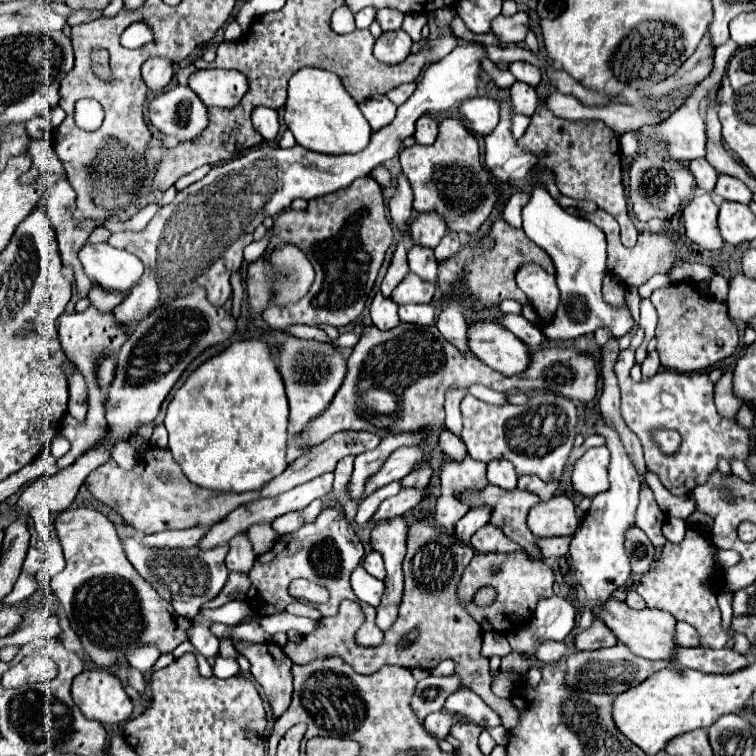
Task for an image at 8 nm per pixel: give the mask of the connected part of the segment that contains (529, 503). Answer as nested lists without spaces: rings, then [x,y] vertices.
[[[488,485],[484,491],[476,493],[466,493],[462,495],[470,507],[476,505],[490,505],[492,507],[492,517],[490,523],[498,525],[512,541],[516,541],[532,559],[542,559],[540,551],[536,547],[536,537],[530,533],[526,525],[528,511],[538,503],[536,495],[530,491],[504,491],[500,487]]]

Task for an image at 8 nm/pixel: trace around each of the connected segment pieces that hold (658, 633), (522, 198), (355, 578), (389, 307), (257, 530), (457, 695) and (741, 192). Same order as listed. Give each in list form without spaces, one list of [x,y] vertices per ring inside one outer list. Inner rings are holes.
[[[614,597],[608,599],[604,603],[604,607],[598,611],[600,619],[604,623],[608,623],[608,627],[614,631],[614,635],[618,637],[620,643],[624,643],[626,647],[630,647],[632,653],[650,659],[650,661],[658,661],[658,659],[672,659],[674,651],[676,651],[676,641],[674,641],[674,627],[676,627],[676,619],[672,615],[668,615],[668,611],[660,611],[660,609],[630,609],[626,603],[616,601]]]
[[[518,191],[514,193],[506,207],[504,207],[504,217],[508,223],[512,223],[512,227],[522,227],[522,207],[530,201],[530,193],[524,193],[524,191]]]
[[[358,565],[352,571],[350,583],[352,583],[352,591],[358,595],[360,601],[364,601],[364,603],[368,603],[372,607],[378,607],[380,597],[384,593],[384,581],[378,581],[362,565]]]
[[[376,293],[374,301],[370,305],[370,317],[378,329],[394,329],[400,323],[398,321],[398,305],[380,293]]]
[[[258,523],[258,525],[252,525],[248,529],[248,537],[254,545],[254,553],[260,555],[264,551],[268,551],[272,547],[272,543],[276,543],[278,535],[276,531],[272,531],[272,525],[270,523]]]
[[[460,687],[460,691],[454,691],[444,705],[448,711],[452,713],[460,713],[466,719],[474,721],[476,725],[481,727],[498,727],[500,725],[500,717],[488,707],[484,705],[484,701],[470,689]]]
[[[730,175],[718,177],[714,193],[724,197],[726,201],[736,201],[736,203],[742,203],[742,205],[748,205],[752,201],[752,191],[740,179],[734,179]]]

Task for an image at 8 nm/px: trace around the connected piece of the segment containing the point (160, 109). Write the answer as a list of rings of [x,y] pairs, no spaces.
[[[172,87],[148,103],[150,123],[178,141],[194,139],[208,125],[208,109],[190,87]]]

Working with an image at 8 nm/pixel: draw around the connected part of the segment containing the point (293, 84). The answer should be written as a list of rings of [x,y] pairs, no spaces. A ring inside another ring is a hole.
[[[304,67],[298,69],[288,87],[288,101],[284,105],[284,121],[294,133],[296,143],[316,153],[358,153],[368,145],[372,129],[358,109],[358,103],[348,95],[342,81],[324,69]]]

